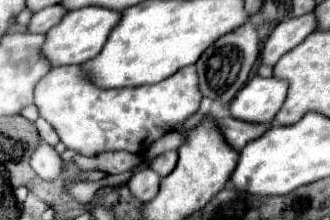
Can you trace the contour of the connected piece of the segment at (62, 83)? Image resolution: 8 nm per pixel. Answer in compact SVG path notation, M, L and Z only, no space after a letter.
M66 65L44 75L34 91L34 105L38 107L40 117L54 127L60 141L68 149L86 157L96 157L98 153L108 151L128 151L140 155L148 149L148 145L190 119L198 111L200 101L202 93L198 91L194 65L176 71L172 77L156 85L124 89L98 89L82 79L80 65Z

